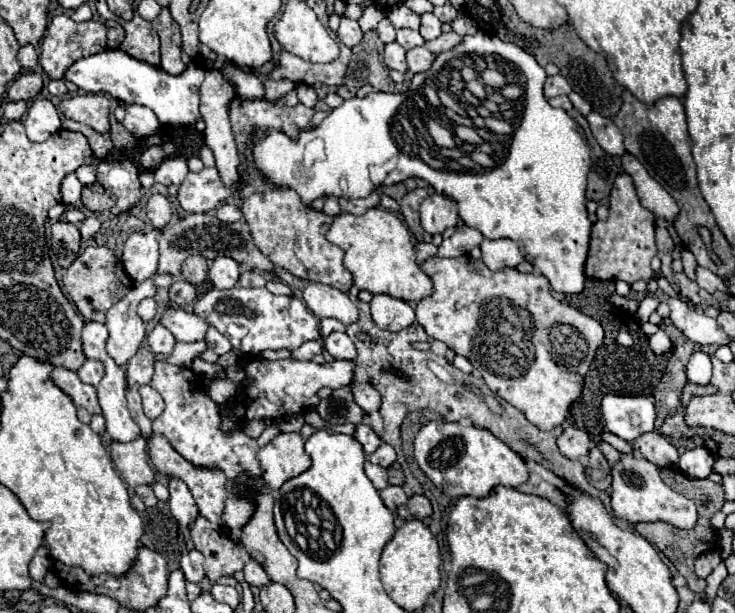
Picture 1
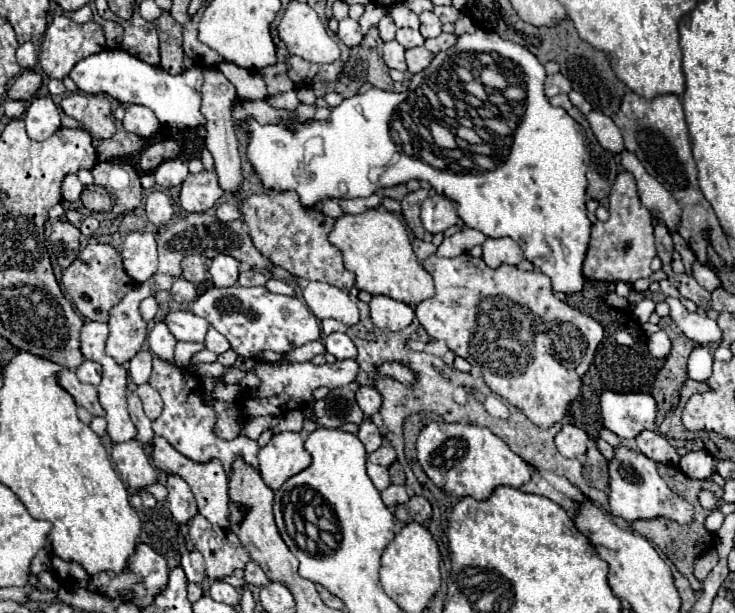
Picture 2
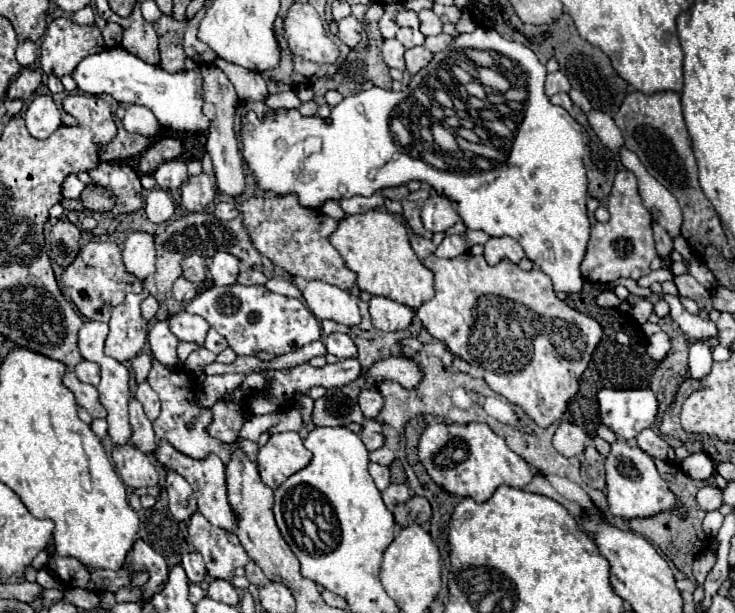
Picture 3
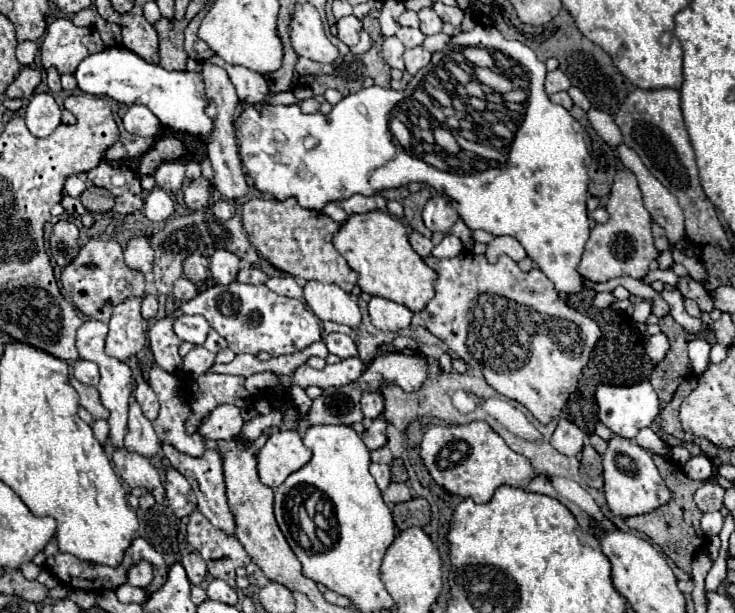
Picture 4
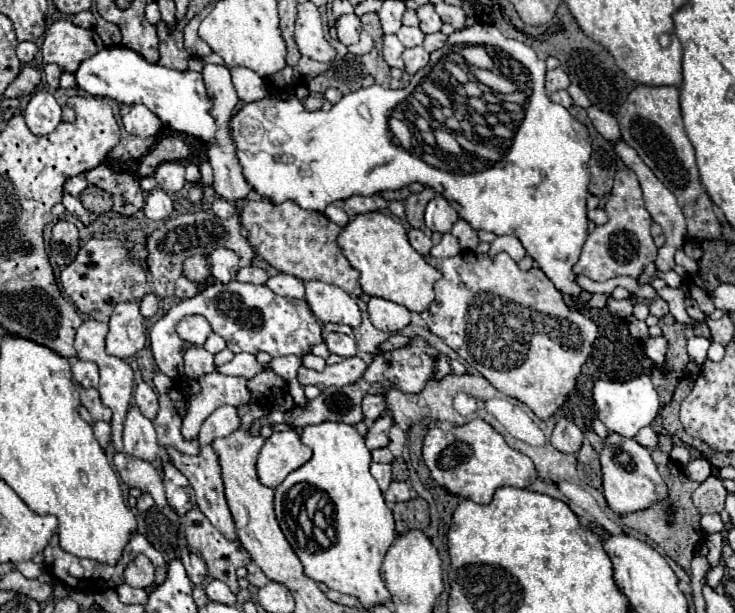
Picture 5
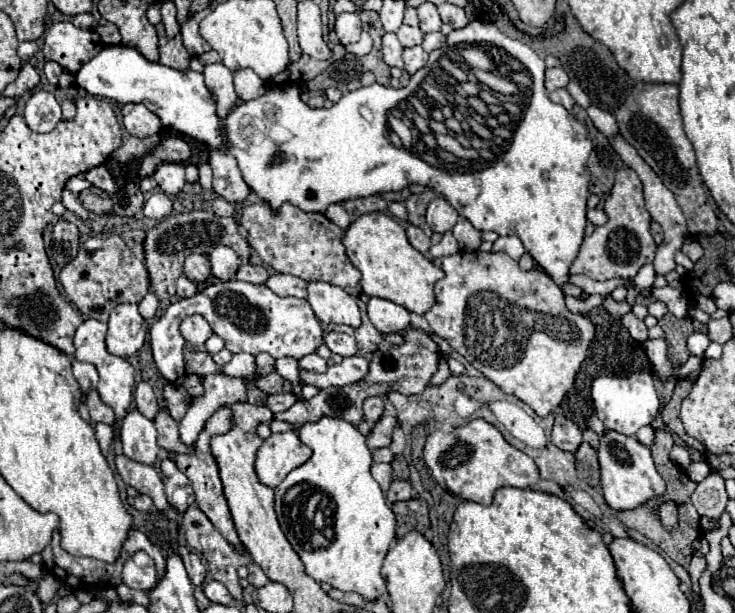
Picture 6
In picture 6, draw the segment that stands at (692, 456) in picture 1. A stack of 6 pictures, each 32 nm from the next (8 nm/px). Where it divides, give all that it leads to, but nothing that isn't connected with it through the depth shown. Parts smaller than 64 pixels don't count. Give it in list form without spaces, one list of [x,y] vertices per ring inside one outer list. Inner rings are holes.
[[[698,460],[698,462],[692,462],[688,468],[686,468],[686,474],[690,476],[690,480],[694,482],[702,482],[706,476],[710,476],[710,464],[706,460]]]

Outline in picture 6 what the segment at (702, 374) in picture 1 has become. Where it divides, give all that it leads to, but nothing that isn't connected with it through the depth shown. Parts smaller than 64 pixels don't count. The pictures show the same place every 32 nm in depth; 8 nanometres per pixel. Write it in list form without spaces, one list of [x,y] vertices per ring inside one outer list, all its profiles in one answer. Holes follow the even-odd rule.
[[[692,334],[692,336],[688,338],[688,352],[690,352],[692,356],[704,360],[704,352],[706,352],[708,344],[710,344],[710,340],[708,340],[706,334]]]

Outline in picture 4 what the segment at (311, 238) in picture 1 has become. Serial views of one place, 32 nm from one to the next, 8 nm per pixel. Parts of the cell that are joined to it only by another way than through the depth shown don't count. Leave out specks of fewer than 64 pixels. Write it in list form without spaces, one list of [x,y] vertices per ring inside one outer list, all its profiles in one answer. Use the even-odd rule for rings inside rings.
[[[262,196],[244,202],[242,224],[248,232],[252,246],[260,252],[260,256],[268,258],[274,268],[302,280],[320,280],[336,284],[346,292],[352,292],[352,288],[356,286],[358,274],[348,268],[346,260],[336,252],[332,244],[332,236],[338,224],[324,212],[306,210],[292,196],[286,200]]]

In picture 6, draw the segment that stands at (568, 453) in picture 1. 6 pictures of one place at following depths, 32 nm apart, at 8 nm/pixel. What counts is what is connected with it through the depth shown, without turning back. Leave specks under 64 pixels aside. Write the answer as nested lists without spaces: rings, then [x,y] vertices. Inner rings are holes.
[[[558,414],[556,422],[554,422],[554,428],[552,428],[550,440],[556,448],[560,448],[564,452],[576,452],[582,444],[582,432],[572,420]]]

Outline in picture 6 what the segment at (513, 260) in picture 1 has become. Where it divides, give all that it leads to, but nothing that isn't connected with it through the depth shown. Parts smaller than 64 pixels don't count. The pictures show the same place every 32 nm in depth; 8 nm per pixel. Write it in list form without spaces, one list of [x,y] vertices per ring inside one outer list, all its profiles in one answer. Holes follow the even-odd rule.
[[[500,236],[500,238],[494,242],[492,252],[500,252],[500,250],[506,252],[512,260],[520,260],[522,254],[526,252],[518,236]]]

